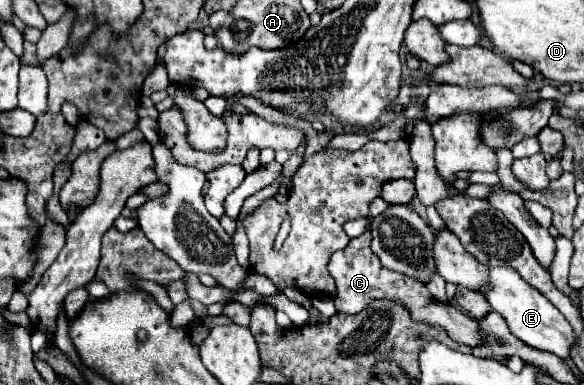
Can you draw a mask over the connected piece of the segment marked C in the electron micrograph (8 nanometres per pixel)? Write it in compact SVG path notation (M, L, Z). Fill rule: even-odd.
M369 230L357 238L351 238L347 248L332 254L329 261L329 273L335 278L335 286L337 286L337 292L333 296L337 312L359 314L373 300L391 300L395 304L403 304L415 322L425 322L429 326L441 326L447 332L447 336L459 344L467 344L471 348L479 344L479 334L477 334L479 324L475 318L463 314L453 302L441 302L433 298L427 286L419 282L417 278L411 278L403 272L395 272L395 270L381 266L377 254L373 254L371 250Z

